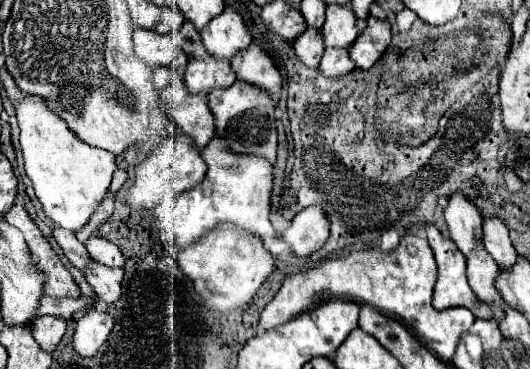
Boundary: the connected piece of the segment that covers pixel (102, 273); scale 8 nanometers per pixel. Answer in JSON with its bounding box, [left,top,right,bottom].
[85,261,123,305]

